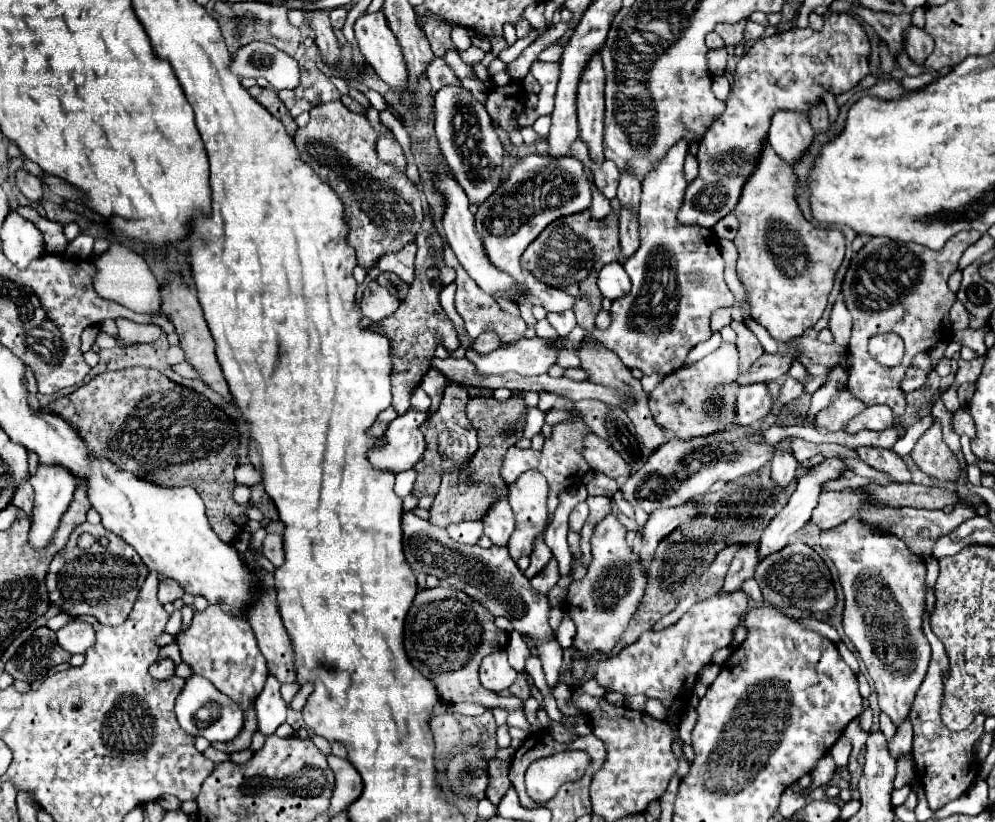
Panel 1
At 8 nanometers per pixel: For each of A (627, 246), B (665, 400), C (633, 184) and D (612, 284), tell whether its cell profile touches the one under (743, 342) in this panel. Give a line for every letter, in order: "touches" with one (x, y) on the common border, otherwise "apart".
A: apart
B: touches (737, 357)
C: apart
D: apart

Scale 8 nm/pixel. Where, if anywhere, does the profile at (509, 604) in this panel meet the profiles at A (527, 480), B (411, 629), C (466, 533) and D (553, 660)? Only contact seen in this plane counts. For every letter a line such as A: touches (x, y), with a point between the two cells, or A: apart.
A: touches (509, 554)
B: touches (469, 596)
C: touches (457, 541)
D: touches (546, 641)

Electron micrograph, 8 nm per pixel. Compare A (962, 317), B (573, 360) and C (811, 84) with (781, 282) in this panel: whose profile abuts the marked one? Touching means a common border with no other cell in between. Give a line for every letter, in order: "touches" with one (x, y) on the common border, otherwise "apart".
A: apart
B: apart
C: touches (749, 175)

